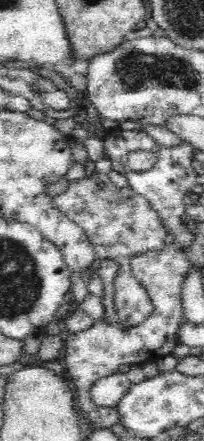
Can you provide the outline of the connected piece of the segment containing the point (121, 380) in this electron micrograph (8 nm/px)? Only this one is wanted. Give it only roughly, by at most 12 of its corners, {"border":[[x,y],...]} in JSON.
{"border":[[117,372],[95,382],[90,397],[115,409],[131,384]]}

